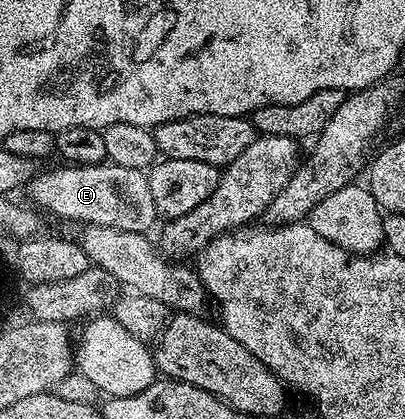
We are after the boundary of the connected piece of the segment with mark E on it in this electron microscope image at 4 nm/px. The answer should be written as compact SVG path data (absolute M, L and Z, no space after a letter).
M108 161L95 165L60 165L55 171L38 170L31 177L31 181L25 184L24 194L29 194L28 202L36 208L46 207L53 215L61 219L70 219L76 225L107 225L114 227L116 231L140 231L152 232L153 222L158 222L159 216L155 209L155 201L151 198L149 177L145 171L139 169L123 169L123 165L115 165Z

